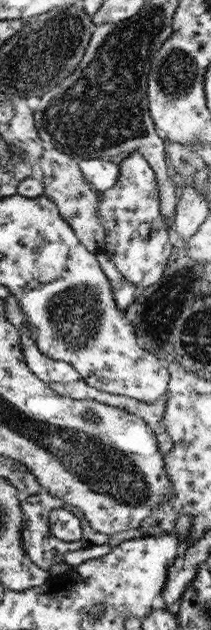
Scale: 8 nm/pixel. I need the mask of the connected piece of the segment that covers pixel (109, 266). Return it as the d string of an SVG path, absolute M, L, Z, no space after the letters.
M100 252L97 259L112 285L114 300L117 302L118 308L127 311L132 310L135 303L134 291L136 290L134 283L126 280L126 277L122 276L122 272L118 272L113 258L108 253Z

